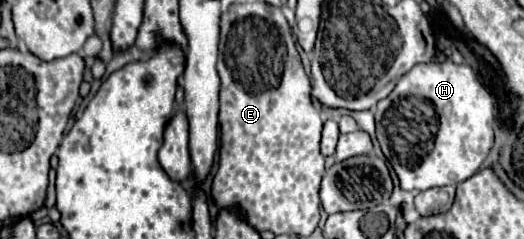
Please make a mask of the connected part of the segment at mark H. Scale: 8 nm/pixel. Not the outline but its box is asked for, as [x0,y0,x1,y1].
[376,59,494,191]

